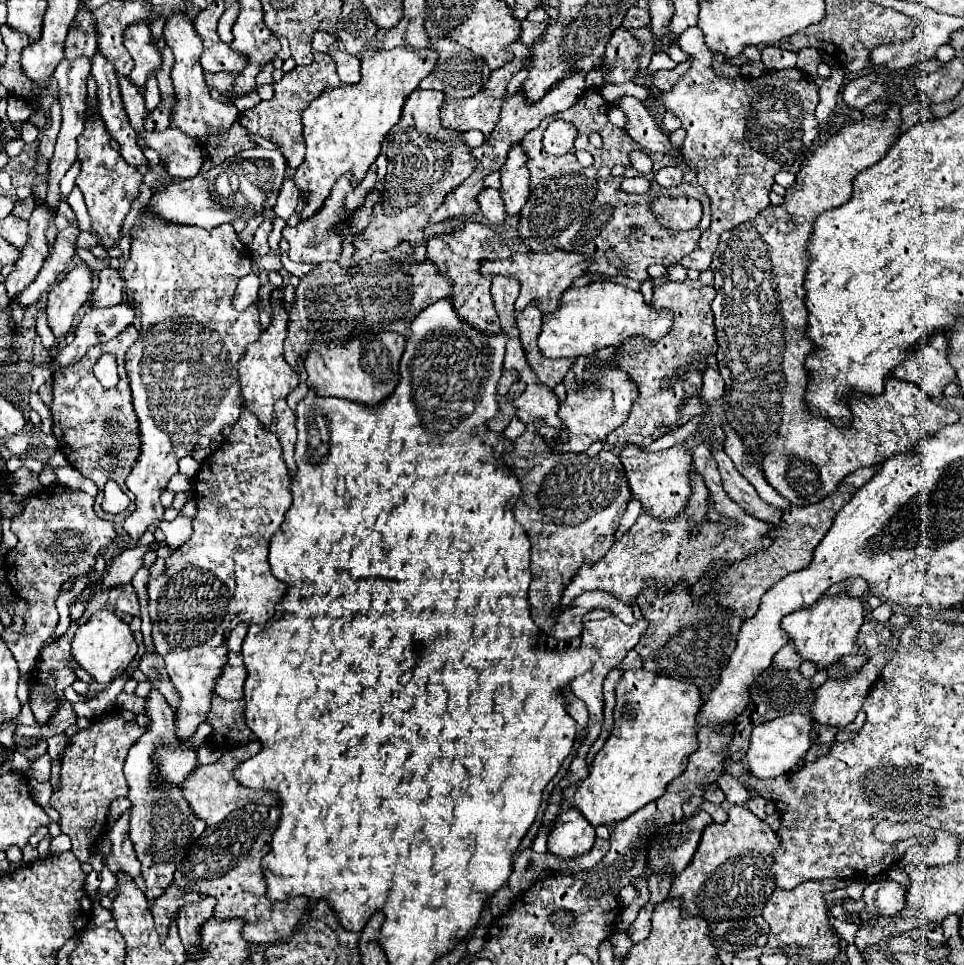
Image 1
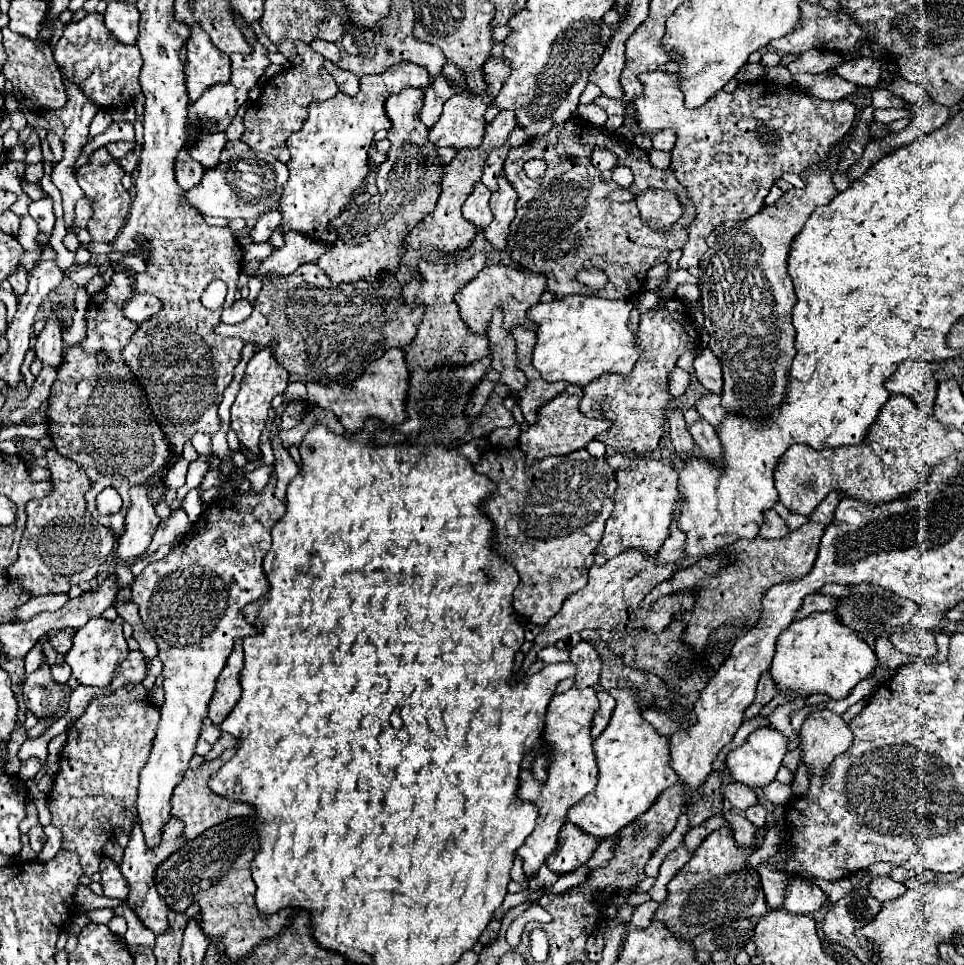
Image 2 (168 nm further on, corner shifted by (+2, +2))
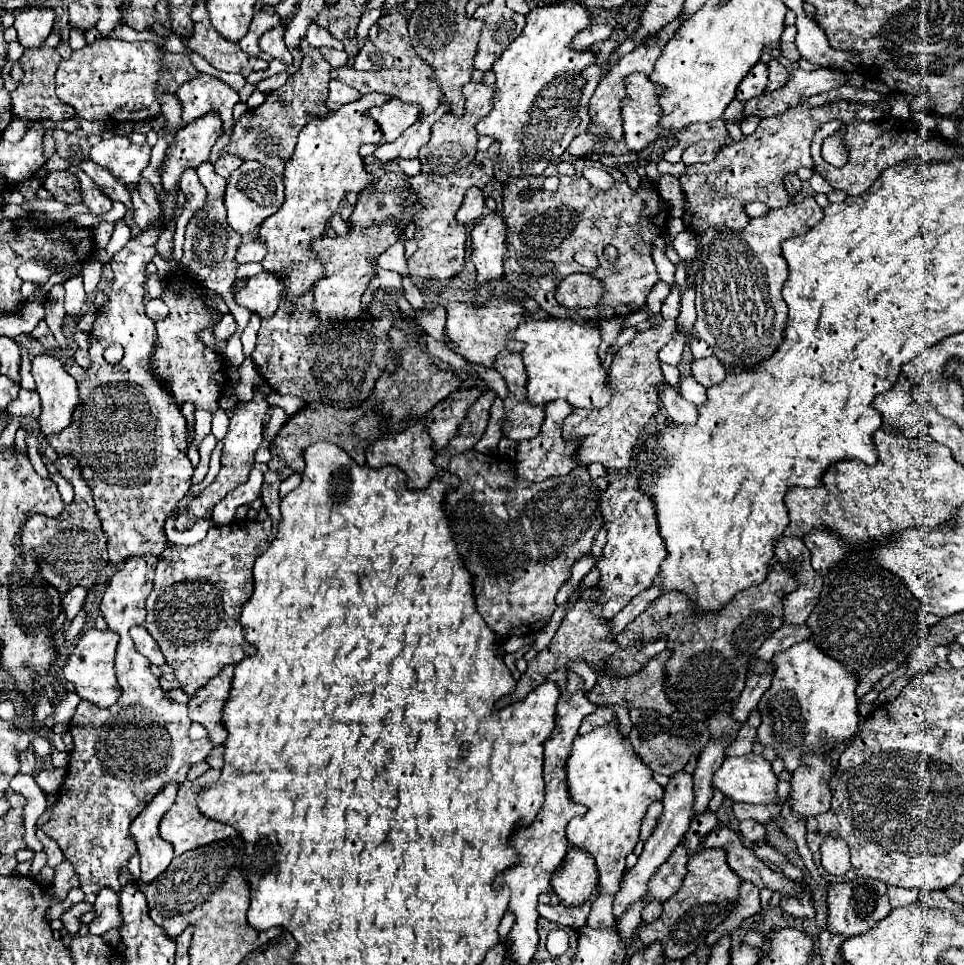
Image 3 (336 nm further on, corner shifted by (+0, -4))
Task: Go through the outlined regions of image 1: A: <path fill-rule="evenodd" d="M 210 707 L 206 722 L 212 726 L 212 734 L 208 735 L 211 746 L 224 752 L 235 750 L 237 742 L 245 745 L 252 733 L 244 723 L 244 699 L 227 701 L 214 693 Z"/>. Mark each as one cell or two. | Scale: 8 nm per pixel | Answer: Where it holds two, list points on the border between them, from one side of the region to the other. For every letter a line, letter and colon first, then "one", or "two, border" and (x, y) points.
A: one

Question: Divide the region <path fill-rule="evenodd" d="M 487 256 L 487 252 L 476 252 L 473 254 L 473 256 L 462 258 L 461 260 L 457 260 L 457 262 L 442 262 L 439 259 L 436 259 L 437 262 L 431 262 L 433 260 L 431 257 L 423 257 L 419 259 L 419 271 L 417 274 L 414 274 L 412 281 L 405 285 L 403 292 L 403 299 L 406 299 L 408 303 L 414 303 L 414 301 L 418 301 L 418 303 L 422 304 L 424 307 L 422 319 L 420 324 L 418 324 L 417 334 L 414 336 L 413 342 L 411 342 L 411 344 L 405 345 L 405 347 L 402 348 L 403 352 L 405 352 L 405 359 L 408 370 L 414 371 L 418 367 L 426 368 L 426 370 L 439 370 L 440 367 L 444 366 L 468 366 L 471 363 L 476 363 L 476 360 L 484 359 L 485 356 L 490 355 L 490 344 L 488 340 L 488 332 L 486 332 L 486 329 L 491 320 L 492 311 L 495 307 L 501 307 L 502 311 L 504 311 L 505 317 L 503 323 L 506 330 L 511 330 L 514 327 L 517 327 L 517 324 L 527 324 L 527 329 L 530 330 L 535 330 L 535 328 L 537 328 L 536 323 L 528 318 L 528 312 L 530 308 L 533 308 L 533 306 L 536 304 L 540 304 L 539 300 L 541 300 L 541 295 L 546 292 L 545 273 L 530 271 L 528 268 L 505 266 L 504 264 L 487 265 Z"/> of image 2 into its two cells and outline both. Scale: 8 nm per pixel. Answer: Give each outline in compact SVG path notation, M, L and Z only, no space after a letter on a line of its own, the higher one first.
M476 252L473 256L457 262L442 262L439 259L436 259L437 262L431 262L431 257L419 259L419 271L414 274L412 281L405 285L403 292L403 299L408 303L418 301L424 307L413 342L402 348L408 370L414 371L418 367L439 370L444 366L468 366L490 355L488 332L478 335L478 332L470 331L469 327L466 327L454 297L463 283L472 280L486 267L487 256L487 252Z
M504 264L486 265L472 280L463 283L455 293L455 299L460 310L460 316L470 331L484 334L491 320L495 307L501 307L505 317L506 330L517 327L517 324L527 324L527 329L535 330L536 323L528 318L530 308L540 304L541 295L546 292L546 275L542 272L530 271L528 268L505 266Z

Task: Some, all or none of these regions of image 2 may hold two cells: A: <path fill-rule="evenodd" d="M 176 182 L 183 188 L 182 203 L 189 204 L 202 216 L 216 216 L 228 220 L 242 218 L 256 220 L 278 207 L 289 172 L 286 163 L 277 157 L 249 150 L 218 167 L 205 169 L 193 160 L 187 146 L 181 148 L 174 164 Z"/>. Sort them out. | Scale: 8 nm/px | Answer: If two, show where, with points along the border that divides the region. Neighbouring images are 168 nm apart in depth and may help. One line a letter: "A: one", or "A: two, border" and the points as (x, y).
A: two, border (205, 169), (200, 177), (200, 181), (195, 186), (184, 191)

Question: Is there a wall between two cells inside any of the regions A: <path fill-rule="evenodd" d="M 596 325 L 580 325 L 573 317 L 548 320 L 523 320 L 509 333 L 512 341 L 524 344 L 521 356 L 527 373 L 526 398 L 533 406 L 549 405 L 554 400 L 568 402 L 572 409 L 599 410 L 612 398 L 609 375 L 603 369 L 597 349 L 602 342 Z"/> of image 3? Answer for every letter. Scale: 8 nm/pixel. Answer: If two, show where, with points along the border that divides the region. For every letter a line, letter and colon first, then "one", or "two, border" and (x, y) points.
A: one

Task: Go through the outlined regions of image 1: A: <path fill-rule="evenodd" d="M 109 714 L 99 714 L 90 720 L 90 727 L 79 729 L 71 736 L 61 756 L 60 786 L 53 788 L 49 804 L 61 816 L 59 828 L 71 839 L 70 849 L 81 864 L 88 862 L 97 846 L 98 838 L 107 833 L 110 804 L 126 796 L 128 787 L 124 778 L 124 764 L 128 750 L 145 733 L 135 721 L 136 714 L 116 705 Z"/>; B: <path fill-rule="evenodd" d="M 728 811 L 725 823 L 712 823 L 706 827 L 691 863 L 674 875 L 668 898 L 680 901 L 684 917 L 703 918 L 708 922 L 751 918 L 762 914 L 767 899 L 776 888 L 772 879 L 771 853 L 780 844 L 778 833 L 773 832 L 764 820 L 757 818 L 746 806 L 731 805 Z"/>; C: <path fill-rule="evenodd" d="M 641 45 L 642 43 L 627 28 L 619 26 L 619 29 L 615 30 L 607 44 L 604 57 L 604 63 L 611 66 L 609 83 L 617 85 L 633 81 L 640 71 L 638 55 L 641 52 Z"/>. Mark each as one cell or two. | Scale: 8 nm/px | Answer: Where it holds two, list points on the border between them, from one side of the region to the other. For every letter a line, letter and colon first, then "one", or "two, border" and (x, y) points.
A: one
B: one
C: one

